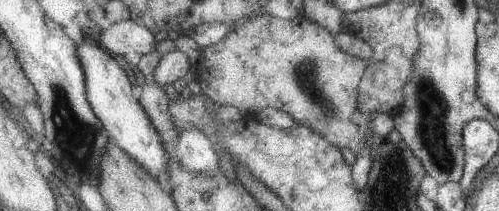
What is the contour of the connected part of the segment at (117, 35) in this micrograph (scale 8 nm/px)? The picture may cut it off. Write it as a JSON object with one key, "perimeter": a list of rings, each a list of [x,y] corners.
{"perimeter":[[[132,19],[110,23],[107,29],[101,30],[97,43],[109,52],[122,56],[128,53],[145,56],[156,52],[159,45],[155,33],[149,27]]]}

